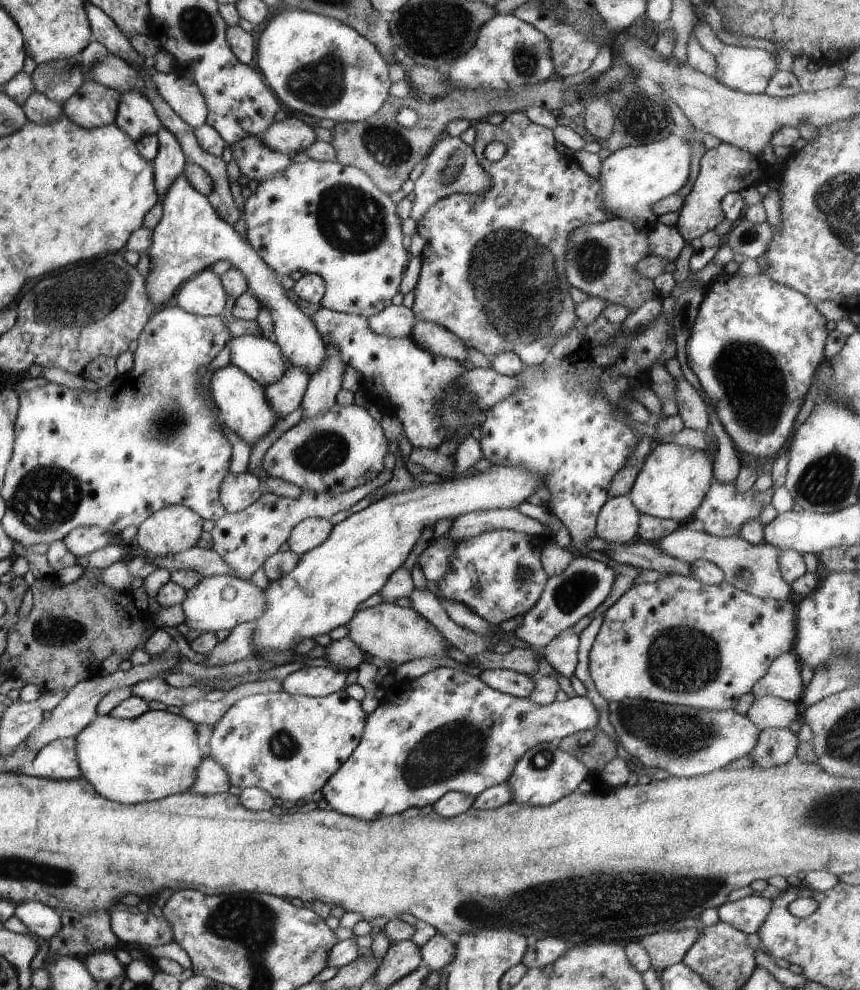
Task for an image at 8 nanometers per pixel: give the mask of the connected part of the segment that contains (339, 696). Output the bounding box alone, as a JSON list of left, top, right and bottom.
[207,689,366,804]

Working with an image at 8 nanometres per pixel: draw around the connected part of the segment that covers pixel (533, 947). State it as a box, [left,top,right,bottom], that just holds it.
[520,938,569,969]

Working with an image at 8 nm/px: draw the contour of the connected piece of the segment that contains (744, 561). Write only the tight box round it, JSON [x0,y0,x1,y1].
[653,525,790,601]

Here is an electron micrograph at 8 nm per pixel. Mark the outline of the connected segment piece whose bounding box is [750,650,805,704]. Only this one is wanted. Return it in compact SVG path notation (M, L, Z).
M791 650L781 653L773 659L765 674L753 684L750 693L754 699L769 696L797 704L805 686L799 675L800 668Z

